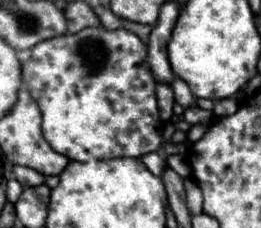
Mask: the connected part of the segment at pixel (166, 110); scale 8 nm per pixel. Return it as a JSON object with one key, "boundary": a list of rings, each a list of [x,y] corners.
{"boundary":[[[156,83],[156,97],[158,97],[162,121],[170,121],[172,119],[172,105],[174,105],[172,87],[168,83]]]}

